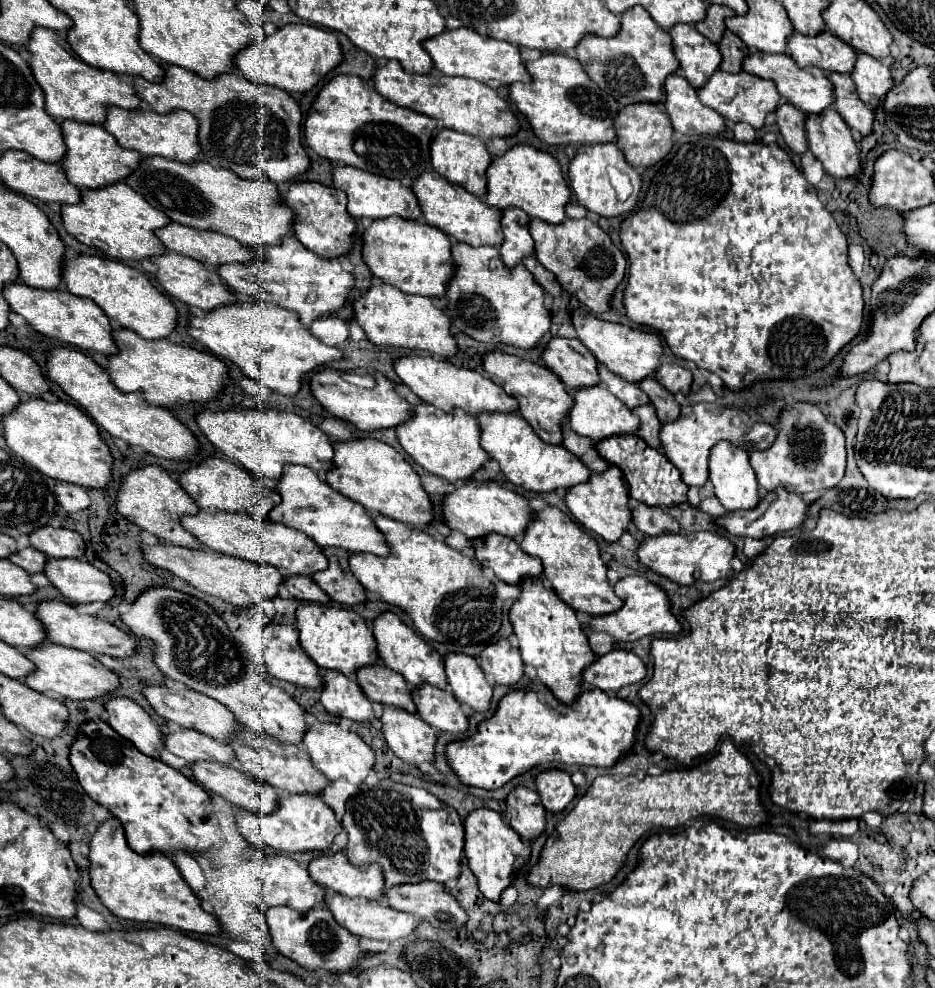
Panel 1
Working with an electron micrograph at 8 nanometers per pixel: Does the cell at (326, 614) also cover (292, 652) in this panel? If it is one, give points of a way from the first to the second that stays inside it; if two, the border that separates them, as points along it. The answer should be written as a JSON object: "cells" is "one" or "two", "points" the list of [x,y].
{"cells":"two","points":[[294,623],[299,631],[302,649],[323,670]]}

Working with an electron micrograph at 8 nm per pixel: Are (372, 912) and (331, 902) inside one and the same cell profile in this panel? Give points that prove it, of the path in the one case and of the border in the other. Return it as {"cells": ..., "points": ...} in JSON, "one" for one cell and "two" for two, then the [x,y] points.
{"cells":"one","points":[[352,906]]}

